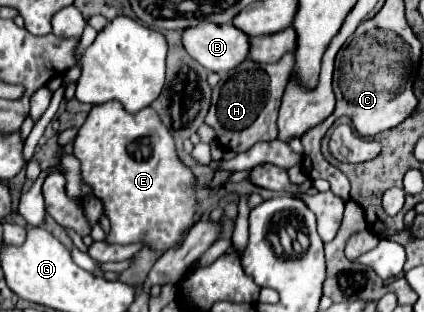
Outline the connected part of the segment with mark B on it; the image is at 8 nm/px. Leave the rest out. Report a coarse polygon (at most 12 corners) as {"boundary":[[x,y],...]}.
{"boundary":[[198,24],[182,46],[206,70],[248,58],[250,38],[232,24]]}

